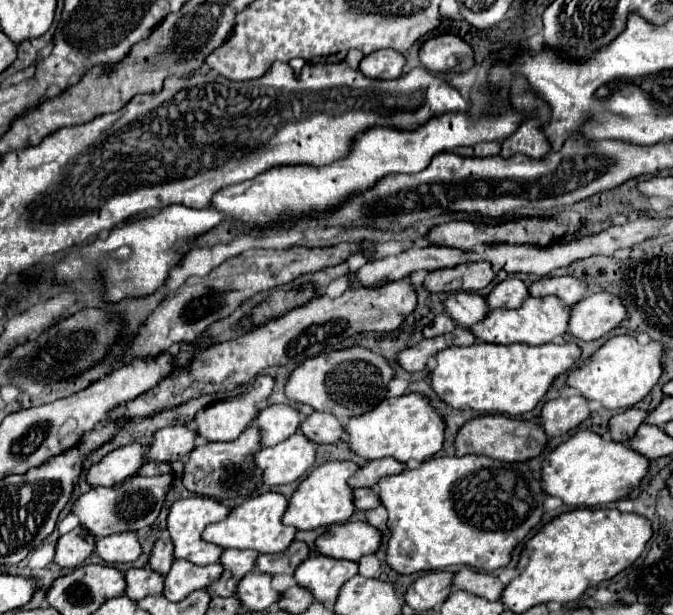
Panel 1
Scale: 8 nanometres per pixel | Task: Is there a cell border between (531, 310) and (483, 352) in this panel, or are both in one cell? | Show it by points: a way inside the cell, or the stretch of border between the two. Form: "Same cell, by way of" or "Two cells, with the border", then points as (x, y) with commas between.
Two cells, with the border (477, 340), (485, 341), (486, 343), (497, 343), (500, 345), (511, 345), (517, 343), (526, 344), (527, 346), (542, 346), (546, 343), (556, 341)

